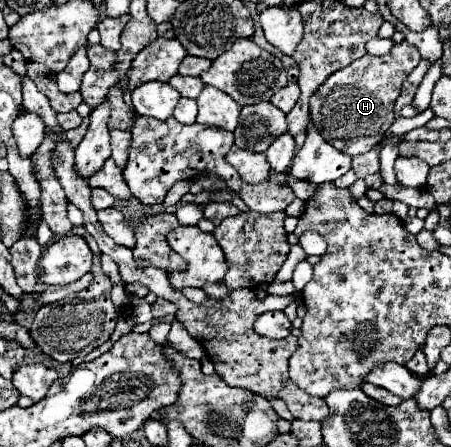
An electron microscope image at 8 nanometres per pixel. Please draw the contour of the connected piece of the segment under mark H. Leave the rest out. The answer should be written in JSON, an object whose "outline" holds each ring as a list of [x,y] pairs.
{"outline":[[[407,42],[401,46],[403,54],[371,56],[366,53],[363,58],[333,72],[311,96],[309,108],[313,126],[317,126],[325,142],[329,142],[333,148],[355,156],[369,152],[373,146],[377,146],[377,142],[381,142],[385,130],[395,120],[394,103],[401,92],[403,80],[421,60],[421,54],[415,46]]]}

